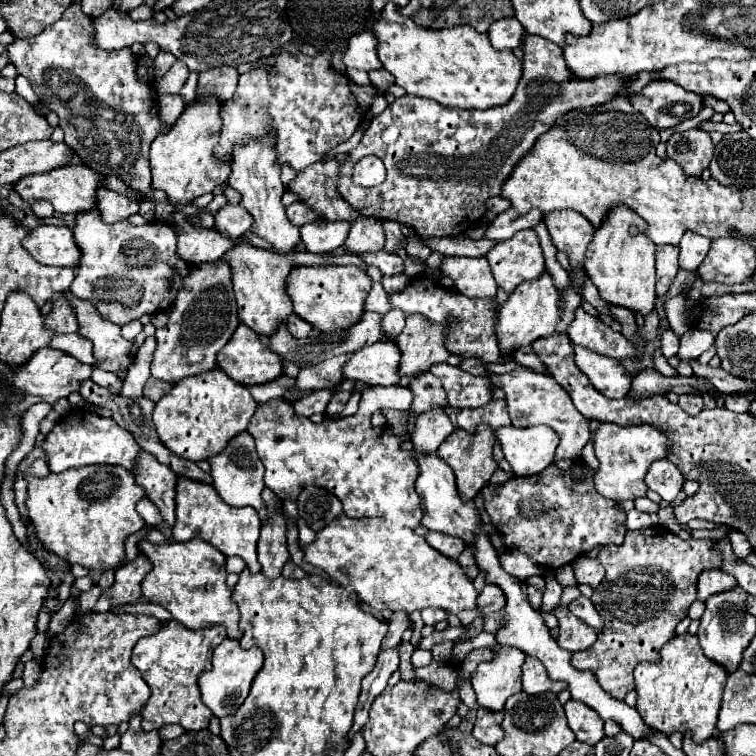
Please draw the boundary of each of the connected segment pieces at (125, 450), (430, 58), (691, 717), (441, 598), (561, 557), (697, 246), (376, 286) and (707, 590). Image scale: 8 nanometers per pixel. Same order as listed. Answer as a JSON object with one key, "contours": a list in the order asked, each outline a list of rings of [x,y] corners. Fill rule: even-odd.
{"contours":[[[[73,409],[71,413],[67,413],[67,417],[63,417],[45,437],[43,451],[47,455],[47,465],[51,473],[61,473],[65,469],[77,469],[85,465],[119,465],[129,473],[135,473],[135,459],[141,453],[131,433],[119,427],[113,419],[95,415],[87,409]],[[71,439],[75,439],[75,443]]],[[[391,1],[383,7],[371,31],[377,37],[379,61],[393,73],[395,83],[411,95],[435,99],[445,107],[489,109],[503,105],[513,97],[521,79],[521,61],[513,51],[493,49],[489,35],[475,31],[471,25],[451,29],[419,27],[411,17],[401,15]]],[[[677,635],[661,647],[659,663],[639,663],[635,667],[637,711],[641,717],[665,735],[673,731],[691,731],[697,743],[715,735],[715,723],[721,707],[723,687],[727,683],[727,669],[705,657],[697,635]]],[[[347,515],[339,517],[339,521],[331,521],[327,529],[317,533],[317,539],[303,549],[305,561],[320,568],[328,576],[331,583],[343,585],[345,589],[357,591],[359,599],[379,611],[423,611],[427,607],[437,607],[447,611],[449,615],[459,615],[461,611],[473,611],[475,617],[483,617],[483,611],[477,605],[477,591],[473,581],[465,575],[459,561],[435,551],[423,537],[419,537],[412,529],[407,529],[401,523],[383,519],[383,517],[361,517],[351,519]]],[[[555,463],[549,465],[543,473],[531,477],[511,477],[505,485],[485,487],[483,497],[485,509],[495,529],[505,537],[505,549],[525,553],[531,561],[535,561],[541,567],[559,569],[597,545],[621,545],[627,533],[625,513],[615,509],[615,501],[607,501],[605,497],[599,497],[599,493],[595,493],[593,477],[573,479],[569,471],[561,473]]],[[[687,231],[679,243],[679,265],[683,269],[689,269],[689,271],[695,271],[701,261],[705,259],[707,251],[709,251],[709,245],[711,245],[711,239],[703,237],[703,235],[697,235],[693,231]]],[[[373,283],[373,289],[371,293],[367,295],[367,301],[365,301],[365,311],[373,311],[373,313],[379,313],[381,317],[389,313],[391,309],[391,303],[387,299],[389,295],[385,293],[383,285],[381,283]]],[[[713,569],[713,571],[703,571],[699,575],[697,581],[697,599],[705,601],[709,595],[713,593],[721,593],[723,589],[731,589],[735,587],[735,577],[723,573],[721,569]]]]}

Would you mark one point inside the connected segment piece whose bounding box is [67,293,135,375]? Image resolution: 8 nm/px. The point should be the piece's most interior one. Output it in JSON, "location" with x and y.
{"location":[113,353]}

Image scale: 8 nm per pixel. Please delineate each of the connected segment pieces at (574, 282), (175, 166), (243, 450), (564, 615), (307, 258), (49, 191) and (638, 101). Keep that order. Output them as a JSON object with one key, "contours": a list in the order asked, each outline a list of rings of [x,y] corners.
{"contours":[[[[569,209],[559,213],[549,213],[543,221],[547,223],[553,245],[569,257],[567,273],[569,273],[571,291],[581,295],[581,287],[587,279],[587,273],[583,269],[583,259],[585,259],[585,249],[595,231],[593,225],[583,215]]],[[[215,95],[195,97],[189,105],[185,105],[173,127],[151,143],[151,185],[153,189],[163,189],[173,203],[189,203],[203,193],[211,193],[231,175],[231,163],[219,161],[213,155],[213,149],[219,143],[221,107],[223,103]]],[[[247,431],[237,433],[221,453],[209,457],[207,461],[211,465],[213,487],[219,493],[219,497],[225,503],[233,505],[233,507],[245,507],[245,505],[255,507],[259,511],[261,521],[263,521],[263,499],[261,499],[261,491],[265,489],[265,483],[263,483],[263,471],[265,469],[263,469],[263,463],[259,461],[259,457],[257,457],[253,437]]],[[[579,585],[563,587],[561,603],[553,609],[553,615],[559,619],[559,639],[557,639],[557,643],[559,643],[559,647],[563,647],[563,649],[567,649],[571,653],[589,649],[597,641],[595,629],[591,629],[589,625],[579,621],[569,611],[569,603],[575,601],[579,595],[581,595]]],[[[243,235],[237,239],[231,239],[233,247],[221,257],[221,261],[227,261],[231,267],[231,281],[233,291],[239,307],[239,321],[251,327],[255,333],[271,335],[275,327],[281,321],[287,321],[287,317],[293,313],[293,305],[289,295],[285,293],[285,279],[292,267],[298,265],[354,265],[366,270],[368,265],[355,254],[335,256],[331,254],[313,254],[310,252],[298,252],[293,255],[279,255],[267,249],[259,249],[251,245]]],[[[65,165],[59,169],[53,169],[49,173],[39,173],[39,175],[27,175],[21,181],[17,181],[15,189],[17,193],[31,203],[33,199],[47,199],[53,203],[55,211],[59,213],[81,213],[81,211],[89,211],[97,205],[97,191],[105,187],[105,177],[97,171],[93,171],[87,165]]],[[[651,81],[641,93],[629,95],[633,109],[637,109],[657,129],[675,127],[687,117],[701,111],[701,97],[685,91],[673,81]]]]}

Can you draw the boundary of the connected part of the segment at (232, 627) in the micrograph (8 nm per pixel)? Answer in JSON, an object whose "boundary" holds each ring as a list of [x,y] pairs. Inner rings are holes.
{"boundary":[[[141,539],[139,541],[141,551],[149,557],[153,563],[153,571],[143,579],[143,597],[149,603],[165,607],[171,615],[173,621],[185,625],[187,629],[203,629],[203,627],[213,627],[213,625],[223,625],[229,631],[229,637],[239,637],[239,609],[235,601],[231,599],[231,589],[225,585],[225,555],[219,553],[215,547],[207,545],[205,541],[187,541],[187,543],[167,543],[167,545],[151,545],[149,541]]]}

